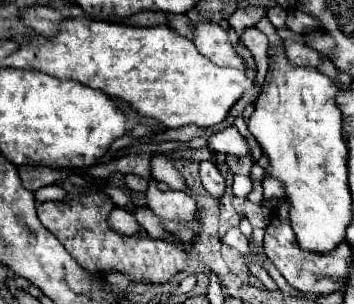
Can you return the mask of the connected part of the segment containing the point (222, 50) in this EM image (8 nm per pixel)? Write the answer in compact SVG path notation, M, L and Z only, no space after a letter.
M211 20L193 22L193 42L197 50L203 56L209 56L209 60L213 60L215 64L235 66L245 70L243 60L237 56L237 52L233 50L227 38L227 30L223 30L217 22L211 22Z

